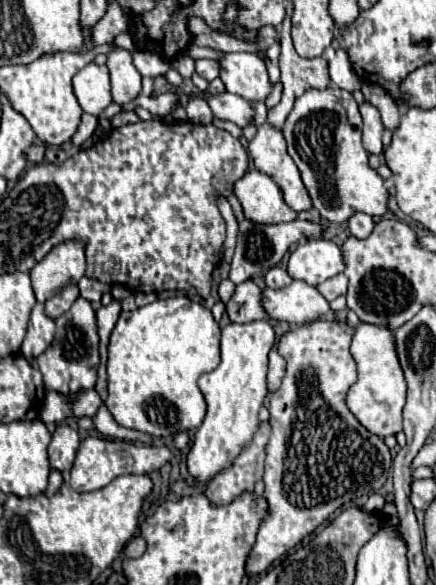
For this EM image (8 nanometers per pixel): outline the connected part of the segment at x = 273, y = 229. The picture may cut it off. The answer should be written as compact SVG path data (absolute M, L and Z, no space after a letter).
M249 220L239 222L239 236L237 236L237 248L233 254L233 262L231 262L231 274L229 280L233 284L241 284L245 280L249 280L255 274L267 272L269 268L273 268L275 264L281 262L283 254L289 250L291 244L299 242L301 238L311 238L311 236L321 236L327 230L325 224L315 224L309 220L293 220L293 222L285 222L285 224L253 224Z

